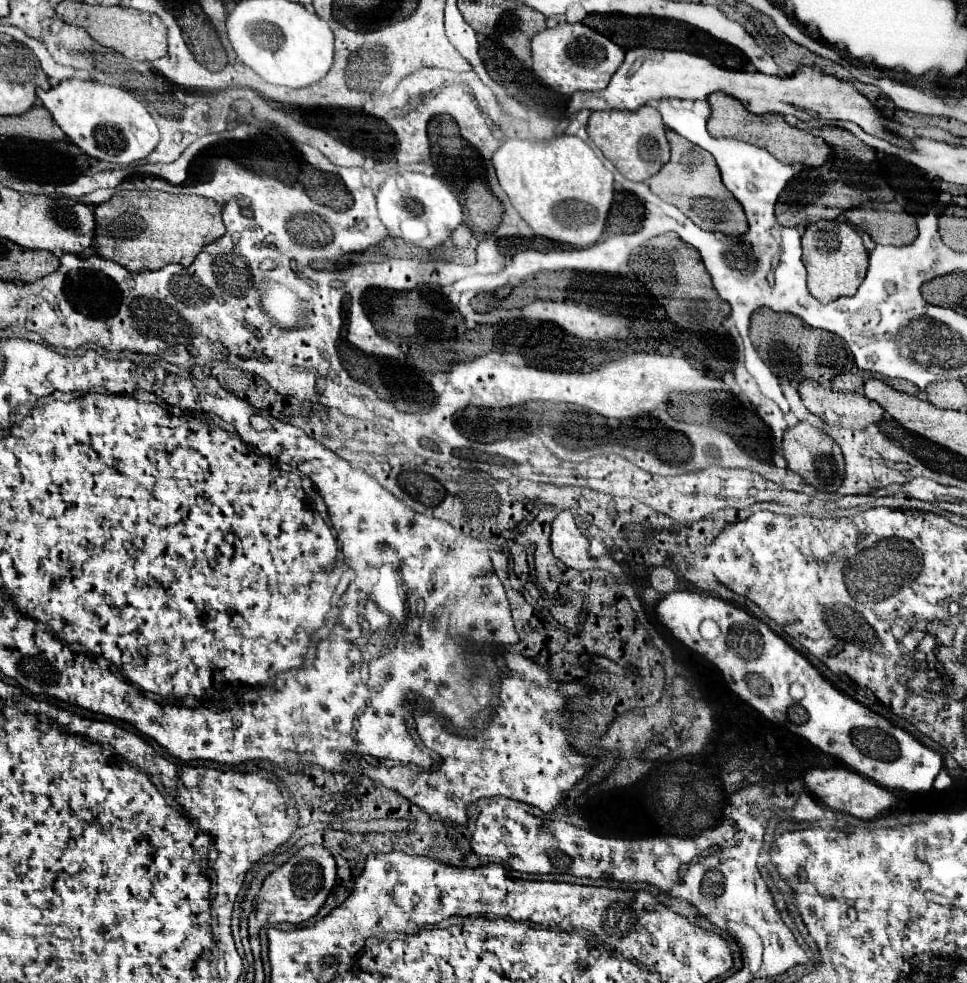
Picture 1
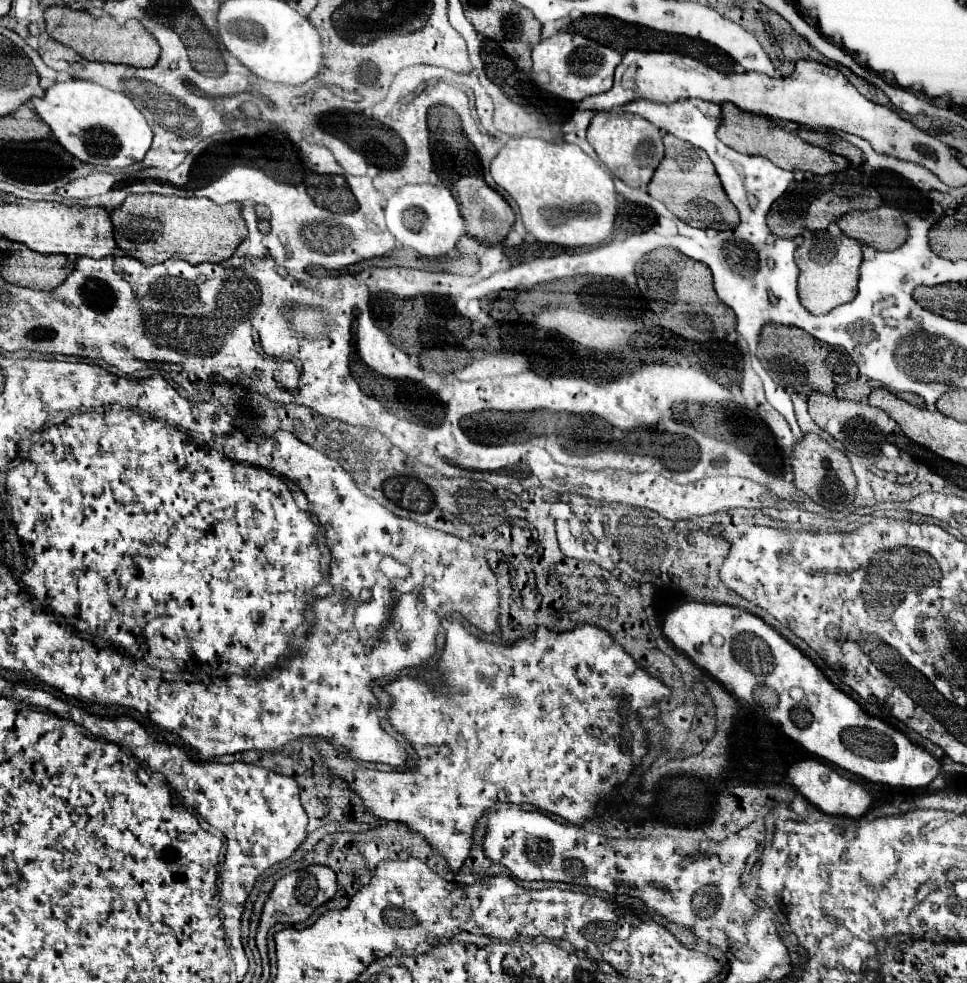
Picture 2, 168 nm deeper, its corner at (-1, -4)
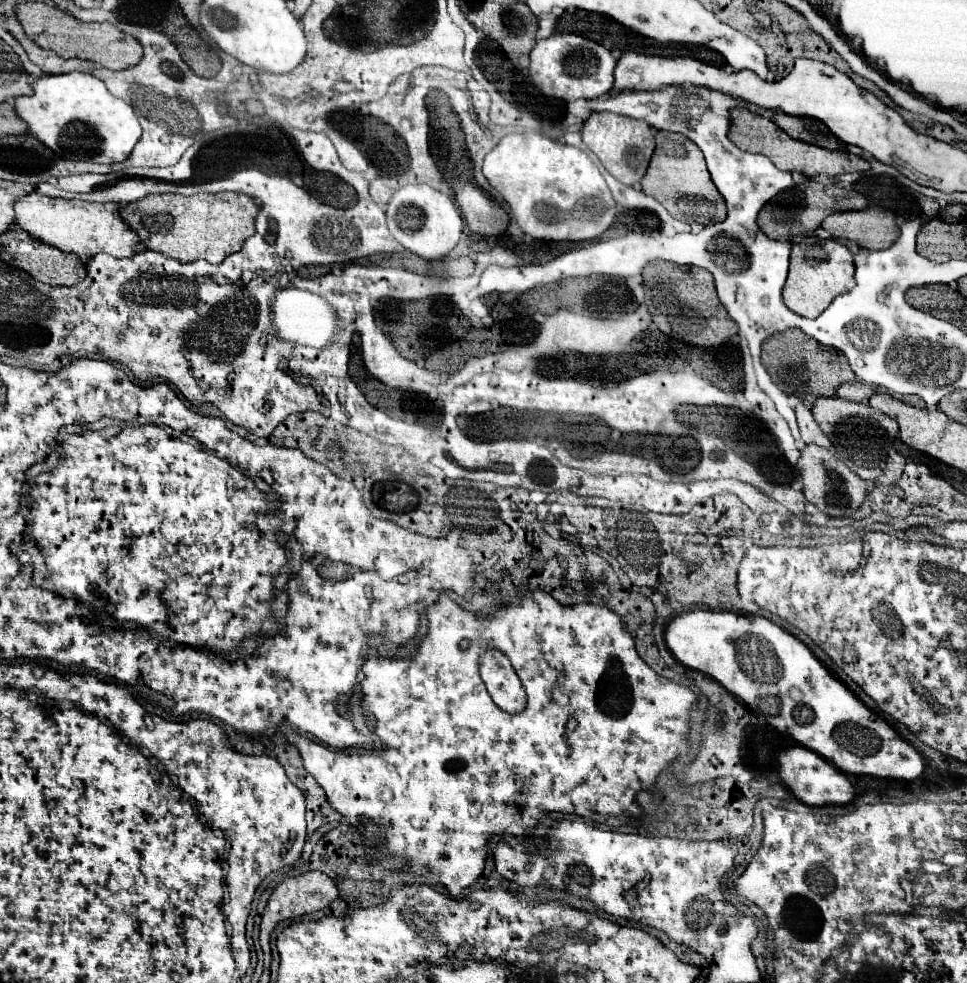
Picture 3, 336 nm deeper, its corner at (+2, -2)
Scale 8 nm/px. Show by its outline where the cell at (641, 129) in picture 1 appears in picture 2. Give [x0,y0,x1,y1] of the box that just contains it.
[588,111,664,187]

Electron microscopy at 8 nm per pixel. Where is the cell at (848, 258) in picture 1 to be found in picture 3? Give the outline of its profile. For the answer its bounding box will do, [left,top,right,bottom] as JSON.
[783,237,855,317]

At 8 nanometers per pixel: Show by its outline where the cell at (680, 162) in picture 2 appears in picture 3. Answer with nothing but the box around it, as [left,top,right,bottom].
[641,131,727,225]

